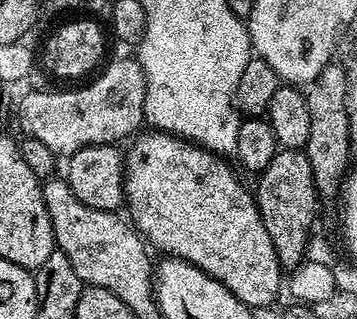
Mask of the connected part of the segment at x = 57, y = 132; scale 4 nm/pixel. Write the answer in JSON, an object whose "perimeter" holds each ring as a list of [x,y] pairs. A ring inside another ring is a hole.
{"perimeter":[[[134,56],[109,61],[106,62],[107,70],[105,65],[94,78],[96,81],[84,89],[71,89],[68,93],[29,94],[19,105],[22,132],[33,139],[41,139],[41,143],[45,143],[45,147],[49,147],[49,151],[56,155],[70,155],[87,145],[123,143],[123,140],[126,142],[132,135],[138,134],[139,125],[144,124],[147,94],[143,67]]]}

